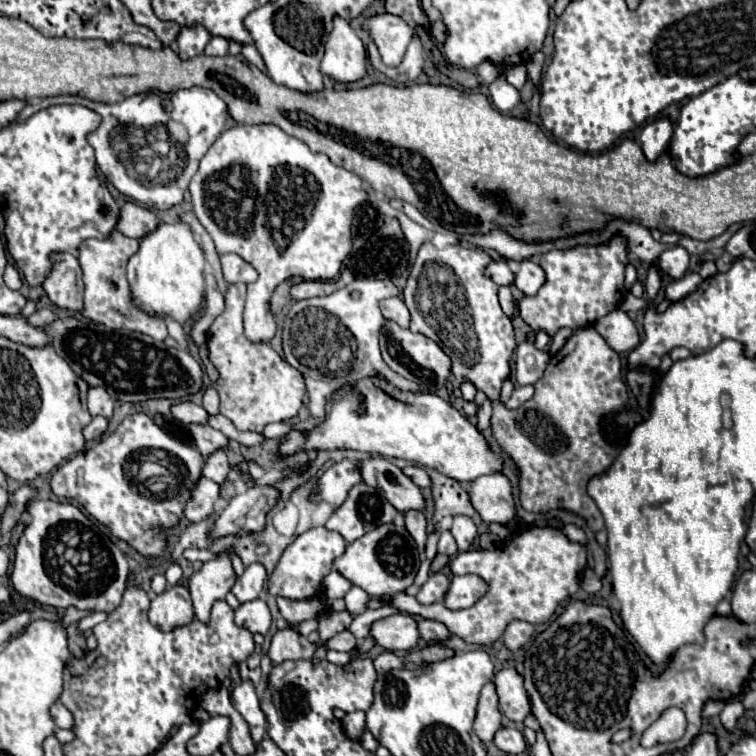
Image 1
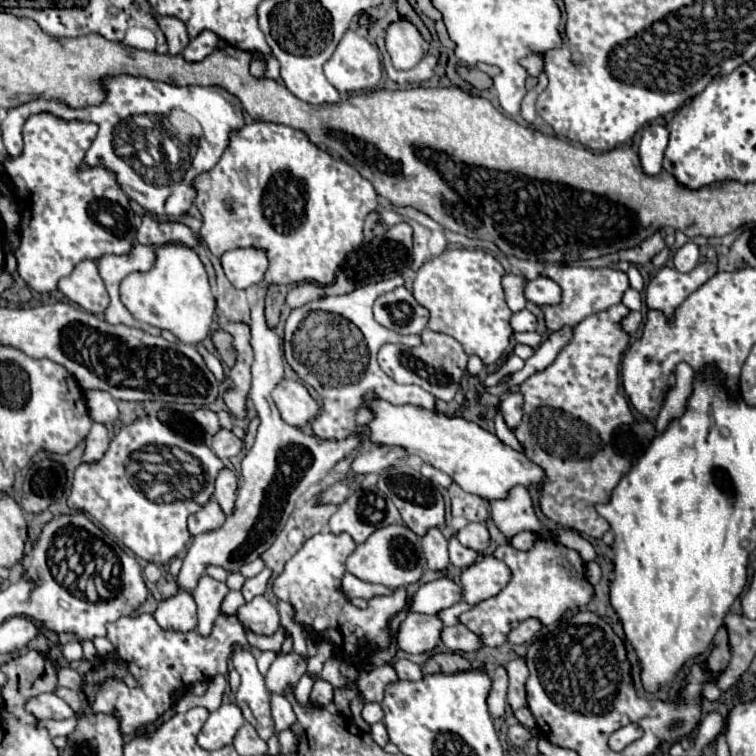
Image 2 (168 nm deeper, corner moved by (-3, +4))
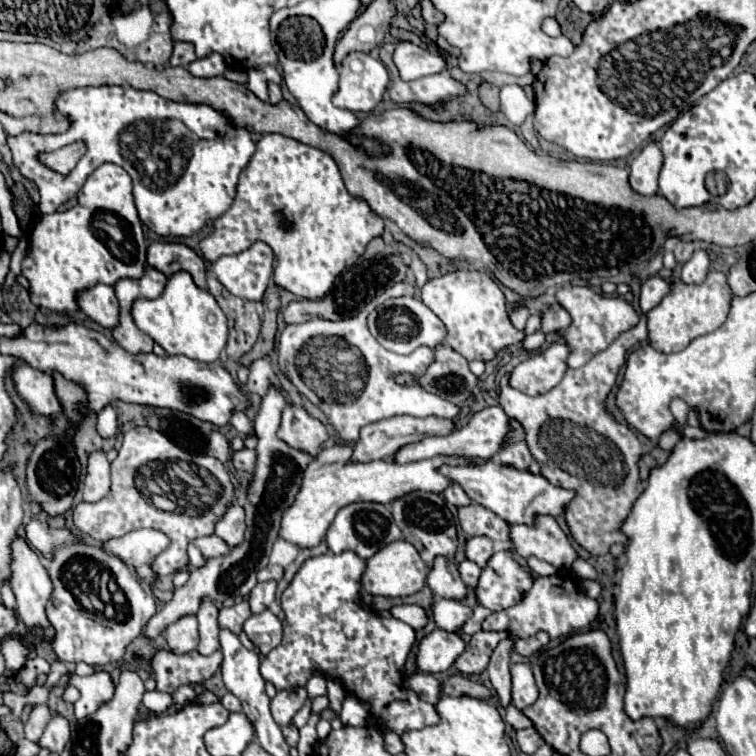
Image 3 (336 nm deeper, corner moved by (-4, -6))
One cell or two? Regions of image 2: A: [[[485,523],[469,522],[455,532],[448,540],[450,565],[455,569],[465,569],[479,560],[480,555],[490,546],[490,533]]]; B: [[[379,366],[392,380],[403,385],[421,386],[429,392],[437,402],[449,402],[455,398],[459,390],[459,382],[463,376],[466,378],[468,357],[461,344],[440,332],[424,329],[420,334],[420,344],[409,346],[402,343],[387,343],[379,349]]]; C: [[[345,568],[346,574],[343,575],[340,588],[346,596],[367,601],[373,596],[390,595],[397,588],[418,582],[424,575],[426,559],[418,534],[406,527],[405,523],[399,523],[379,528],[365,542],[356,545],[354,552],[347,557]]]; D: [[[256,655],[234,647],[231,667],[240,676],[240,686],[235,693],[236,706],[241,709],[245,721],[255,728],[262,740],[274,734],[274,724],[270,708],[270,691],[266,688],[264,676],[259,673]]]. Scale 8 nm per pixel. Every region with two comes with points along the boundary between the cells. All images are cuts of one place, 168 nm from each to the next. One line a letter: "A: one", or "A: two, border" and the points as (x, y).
A: two, border (455, 534), (461, 544), (470, 547), (479, 555)
B: one
C: two, border (346, 572), (349, 571), (363, 581), (369, 581), (381, 586), (384, 585), (392, 591)
D: one

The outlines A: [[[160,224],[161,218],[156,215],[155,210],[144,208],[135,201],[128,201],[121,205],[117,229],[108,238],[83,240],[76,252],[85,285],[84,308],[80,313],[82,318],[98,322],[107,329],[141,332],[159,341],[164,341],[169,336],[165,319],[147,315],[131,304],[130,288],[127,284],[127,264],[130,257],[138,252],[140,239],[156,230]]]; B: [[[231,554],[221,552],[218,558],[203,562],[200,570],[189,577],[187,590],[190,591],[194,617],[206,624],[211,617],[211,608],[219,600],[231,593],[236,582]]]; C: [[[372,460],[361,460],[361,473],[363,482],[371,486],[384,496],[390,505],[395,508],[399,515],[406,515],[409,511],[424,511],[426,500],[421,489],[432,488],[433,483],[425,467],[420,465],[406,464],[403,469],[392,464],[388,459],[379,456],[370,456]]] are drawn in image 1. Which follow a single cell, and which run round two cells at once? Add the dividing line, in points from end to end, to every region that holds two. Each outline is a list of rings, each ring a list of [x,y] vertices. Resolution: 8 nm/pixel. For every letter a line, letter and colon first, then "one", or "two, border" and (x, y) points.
A: two, border (117, 228), (123, 235), (139, 240)
B: one
C: two, border (403, 469), (411, 479), (420, 489)

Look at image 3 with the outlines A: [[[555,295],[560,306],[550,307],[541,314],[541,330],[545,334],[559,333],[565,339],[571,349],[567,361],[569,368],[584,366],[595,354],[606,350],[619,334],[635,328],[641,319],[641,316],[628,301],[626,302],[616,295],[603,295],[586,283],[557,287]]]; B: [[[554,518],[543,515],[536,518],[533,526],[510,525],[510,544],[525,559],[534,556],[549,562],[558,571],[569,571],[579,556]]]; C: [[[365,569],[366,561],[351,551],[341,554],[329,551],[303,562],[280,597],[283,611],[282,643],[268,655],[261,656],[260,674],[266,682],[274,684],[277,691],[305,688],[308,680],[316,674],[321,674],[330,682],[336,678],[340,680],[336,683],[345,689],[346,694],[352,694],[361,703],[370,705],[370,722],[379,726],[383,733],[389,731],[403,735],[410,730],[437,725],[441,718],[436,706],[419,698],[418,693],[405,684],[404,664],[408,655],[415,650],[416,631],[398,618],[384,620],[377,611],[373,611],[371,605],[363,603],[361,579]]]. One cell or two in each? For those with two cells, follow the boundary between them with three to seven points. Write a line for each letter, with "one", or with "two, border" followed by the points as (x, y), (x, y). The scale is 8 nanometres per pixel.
A: two, border (560, 306), (570, 316), (570, 323), (558, 332)
B: one
C: one

